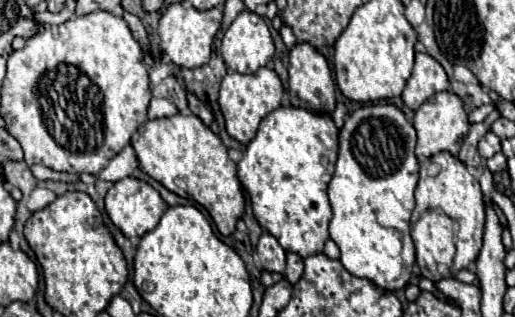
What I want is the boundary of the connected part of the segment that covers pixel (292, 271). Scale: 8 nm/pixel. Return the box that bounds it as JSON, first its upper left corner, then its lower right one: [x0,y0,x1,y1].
[284,253,304,283]

